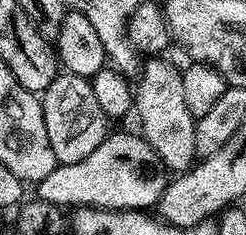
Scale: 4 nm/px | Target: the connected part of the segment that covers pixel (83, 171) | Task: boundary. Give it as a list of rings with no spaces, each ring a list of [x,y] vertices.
[[[112,131],[81,162],[69,162],[68,164],[59,164],[52,172],[45,174],[43,180],[38,181],[39,188],[38,199],[48,206],[58,206],[64,210],[73,210],[79,207],[92,208],[110,208],[112,210],[151,210],[158,205],[160,198],[163,197],[163,191],[167,189],[169,183],[169,173],[164,168],[161,158],[149,146],[149,142],[144,140],[142,135],[131,132]]]

